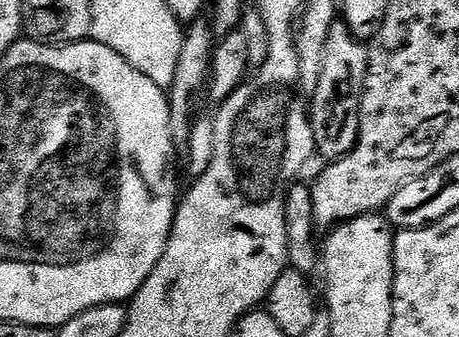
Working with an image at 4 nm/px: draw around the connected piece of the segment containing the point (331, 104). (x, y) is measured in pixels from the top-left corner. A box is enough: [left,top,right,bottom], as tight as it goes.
[308,22,370,162]

